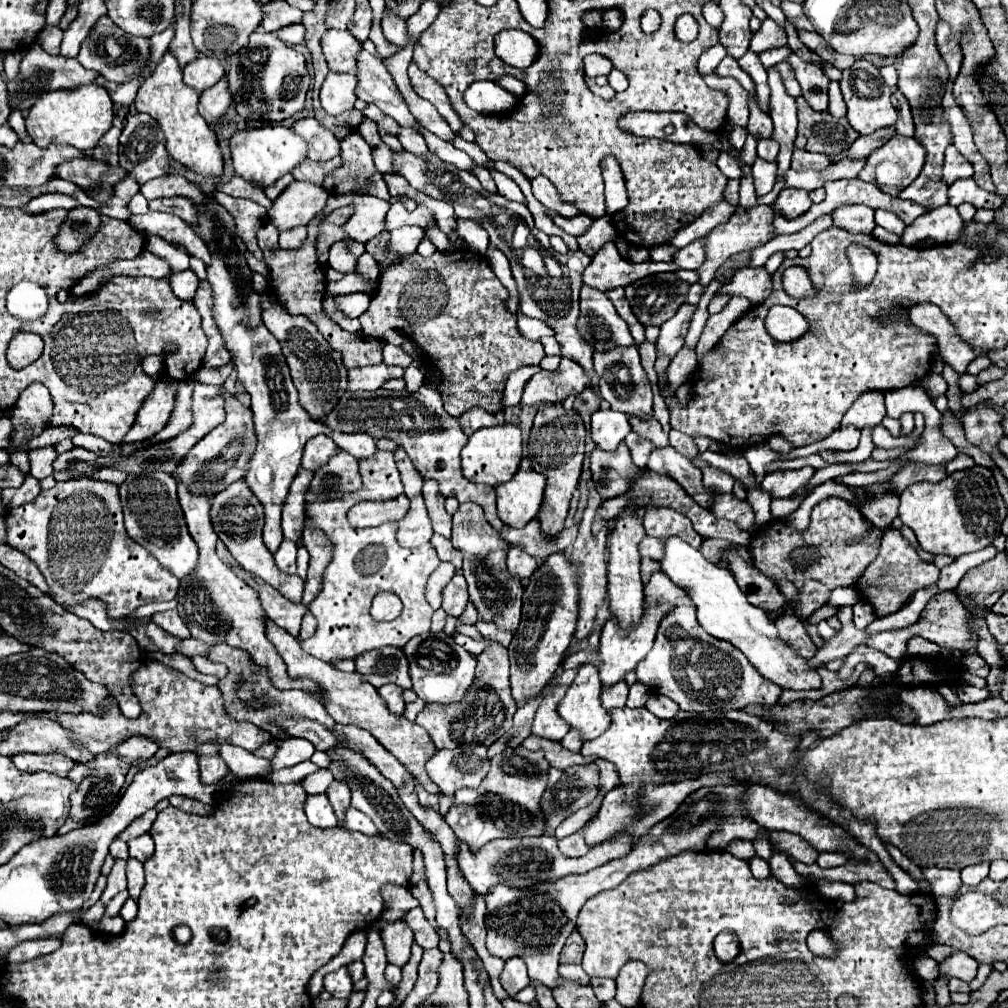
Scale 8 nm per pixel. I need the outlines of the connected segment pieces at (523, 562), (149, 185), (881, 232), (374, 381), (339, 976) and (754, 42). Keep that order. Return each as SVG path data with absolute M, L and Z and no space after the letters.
M511 546L507 556L507 566L511 574L517 574L521 580L527 580L529 574L539 566L535 556L529 556L521 546Z
M161 176L161 178L153 178L145 184L141 184L141 194L147 200L155 200L155 198L167 198L167 196L187 196L193 202L201 202L203 192L189 180L185 180L183 176Z
M876 226L872 232L872 235L879 241L888 244L898 244L900 243L900 237L896 234L889 233L887 230L880 226Z
M363 366L349 370L349 390L379 390L387 380L401 378L403 368L399 366Z
M339 968L325 976L325 990L331 992L335 998L349 998L353 988L353 980L347 968Z
M765 18L765 20L761 22L761 28L753 34L749 50L753 50L755 54L759 54L759 52L763 52L763 50L777 48L777 46L787 46L785 30L783 30L781 26L777 26L771 18Z

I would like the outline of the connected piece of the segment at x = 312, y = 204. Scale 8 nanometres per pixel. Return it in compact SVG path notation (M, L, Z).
M293 182L273 202L273 208L269 210L269 220L279 230L307 226L315 216L323 214L327 198L327 190L317 184Z

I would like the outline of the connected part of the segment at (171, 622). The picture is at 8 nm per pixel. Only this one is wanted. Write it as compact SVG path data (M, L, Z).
M169 610L169 612L157 612L151 618L153 622L157 622L165 632L177 636L177 638L189 638L189 630L185 626L185 622L179 618L177 610Z

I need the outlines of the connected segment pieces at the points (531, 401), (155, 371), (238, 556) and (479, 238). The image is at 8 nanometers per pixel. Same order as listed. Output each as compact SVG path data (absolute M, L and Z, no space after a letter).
M569 358L561 360L561 366L553 372L541 370L535 374L523 390L521 406L541 406L561 402L571 394L579 394L589 386L589 378L581 366Z
M147 356L141 362L143 372L151 378L163 378L163 358L161 356Z
M243 480L233 482L229 488L225 488L223 492L219 492L213 498L211 522L213 522L213 528L215 528L217 536L219 536L219 540L229 548L229 552L233 554L233 558L247 572L251 572L251 574L259 576L261 580L265 580L269 586L273 586L275 590L279 590L291 602L301 602L303 580L297 574L285 574L285 572L277 570L277 566L273 562L273 554L267 550L267 546L261 540L263 506L257 502L257 498L253 496L253 492L249 492L249 486Z
M457 219L457 232L465 240L470 250L485 254L489 248L489 236L487 232L477 226L475 222L469 222L465 219Z

